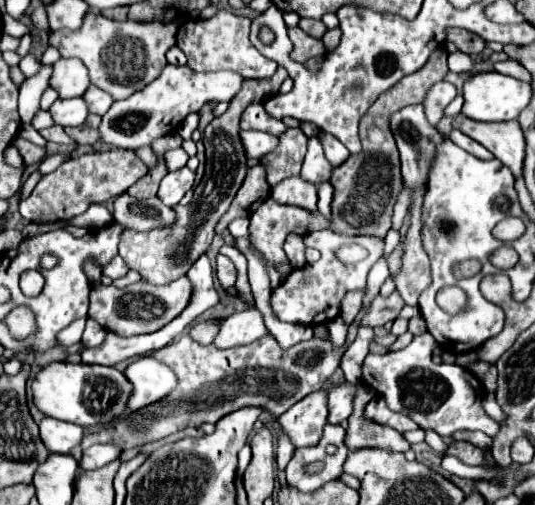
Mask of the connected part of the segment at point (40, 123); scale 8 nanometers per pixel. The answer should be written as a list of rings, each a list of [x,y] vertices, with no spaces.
[[[39,111],[39,115],[37,115],[37,119],[33,121],[33,127],[37,129],[37,131],[41,131],[41,129],[47,129],[47,127],[53,127],[55,125],[55,121],[53,121],[53,117],[51,117],[51,113],[49,111]]]

